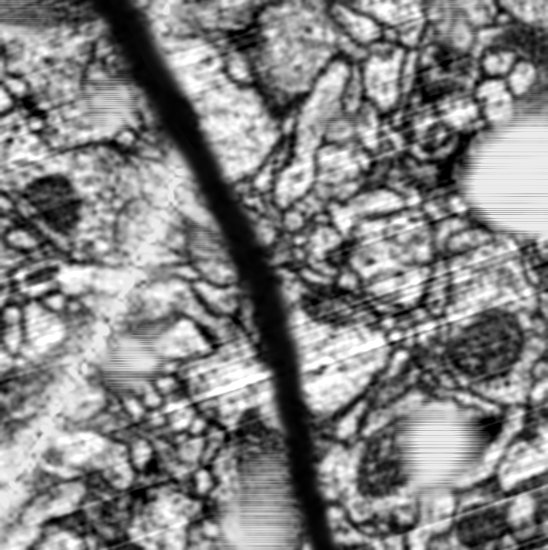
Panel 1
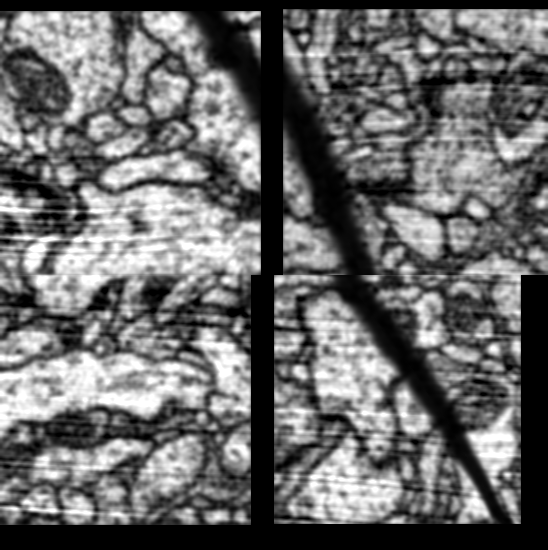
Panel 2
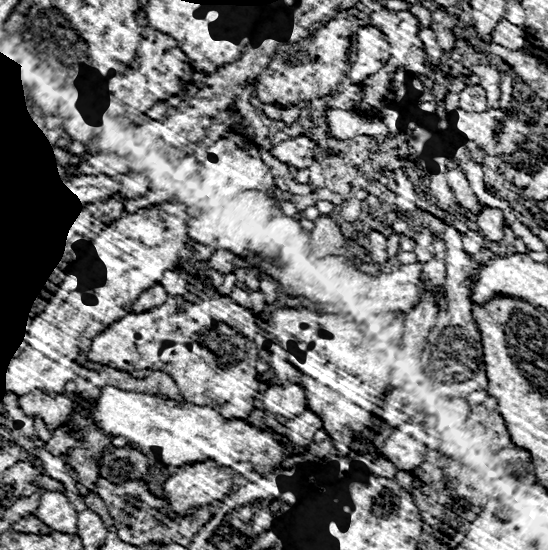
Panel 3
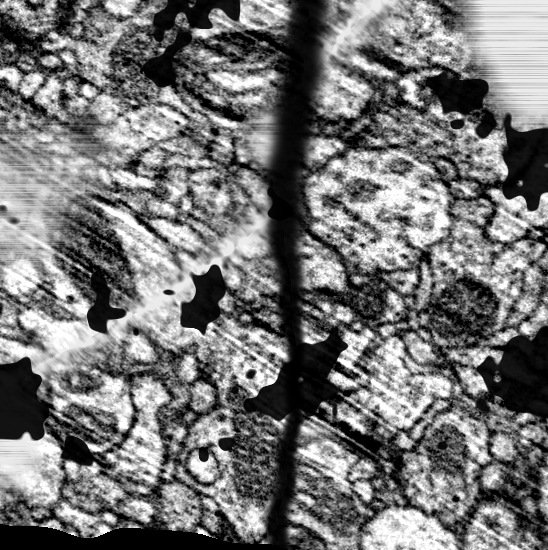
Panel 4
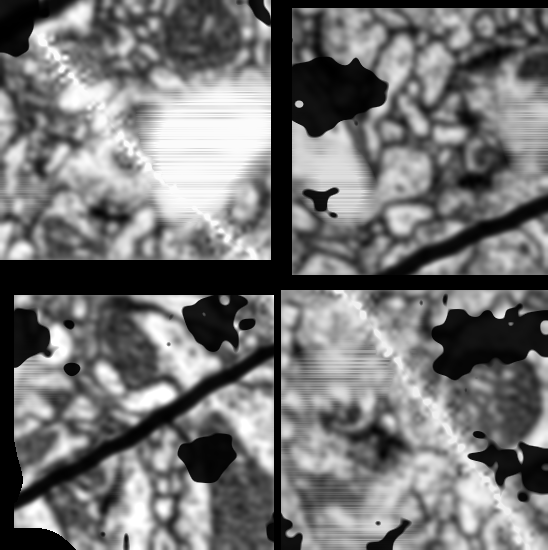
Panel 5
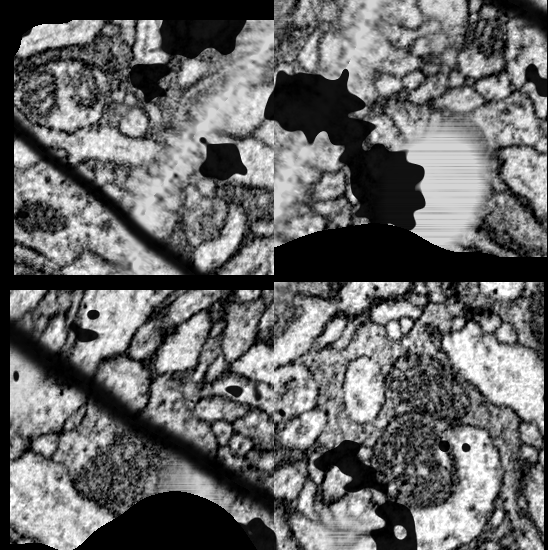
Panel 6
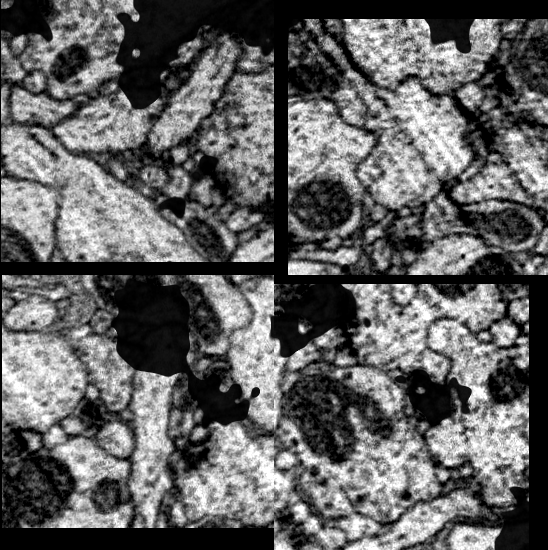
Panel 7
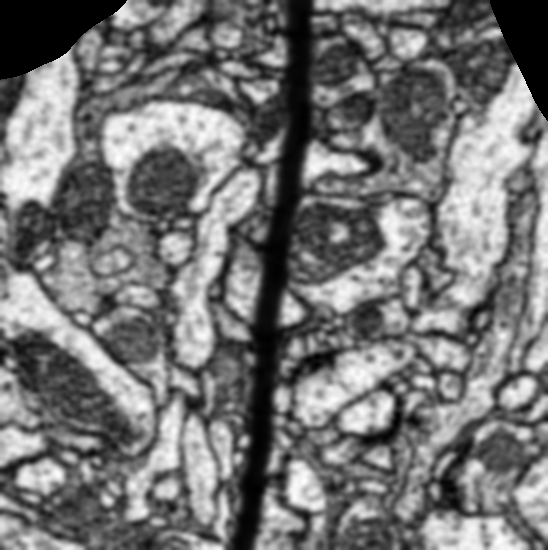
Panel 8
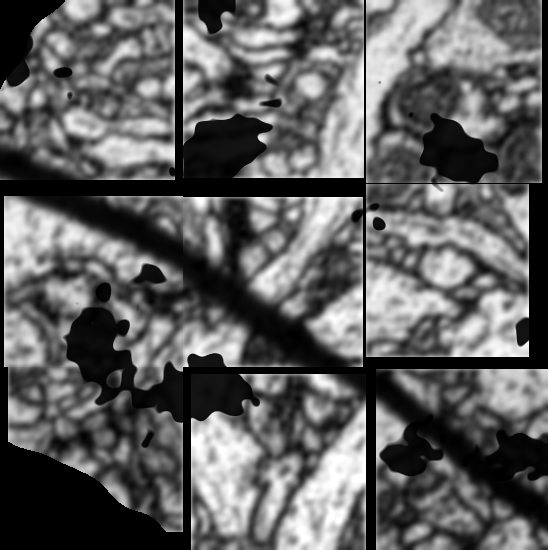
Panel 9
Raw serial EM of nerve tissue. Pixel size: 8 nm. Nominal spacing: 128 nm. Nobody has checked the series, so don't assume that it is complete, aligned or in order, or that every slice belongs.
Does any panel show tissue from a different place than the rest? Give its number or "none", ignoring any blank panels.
7

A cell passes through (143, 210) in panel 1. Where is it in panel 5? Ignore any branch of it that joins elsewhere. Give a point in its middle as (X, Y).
(410, 513)

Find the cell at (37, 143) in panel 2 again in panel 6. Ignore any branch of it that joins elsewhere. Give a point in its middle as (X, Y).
(332, 186)

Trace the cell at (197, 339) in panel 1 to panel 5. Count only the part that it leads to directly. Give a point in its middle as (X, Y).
(163, 396)

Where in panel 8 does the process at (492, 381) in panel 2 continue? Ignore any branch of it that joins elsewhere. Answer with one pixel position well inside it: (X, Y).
(40, 137)

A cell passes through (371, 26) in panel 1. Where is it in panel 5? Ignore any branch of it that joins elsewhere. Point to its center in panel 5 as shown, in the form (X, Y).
(395, 19)

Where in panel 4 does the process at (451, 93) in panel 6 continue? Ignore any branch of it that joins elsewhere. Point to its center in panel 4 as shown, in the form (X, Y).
(423, 294)

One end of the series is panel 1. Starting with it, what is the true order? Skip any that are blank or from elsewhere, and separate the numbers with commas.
1, 5, 4, 6, 8, 3, 9, 2

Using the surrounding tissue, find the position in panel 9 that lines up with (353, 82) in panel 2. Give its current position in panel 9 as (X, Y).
(117, 102)

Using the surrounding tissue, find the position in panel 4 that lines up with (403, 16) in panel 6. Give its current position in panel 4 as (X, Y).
(347, 363)

